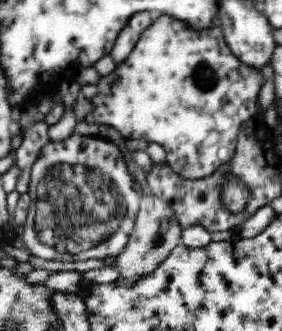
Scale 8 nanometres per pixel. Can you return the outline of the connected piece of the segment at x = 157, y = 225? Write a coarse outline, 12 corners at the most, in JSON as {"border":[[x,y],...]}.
{"border":[[99,125],[143,192],[130,239],[115,259],[120,286],[133,286],[182,244],[178,220],[152,196],[127,139]]}

